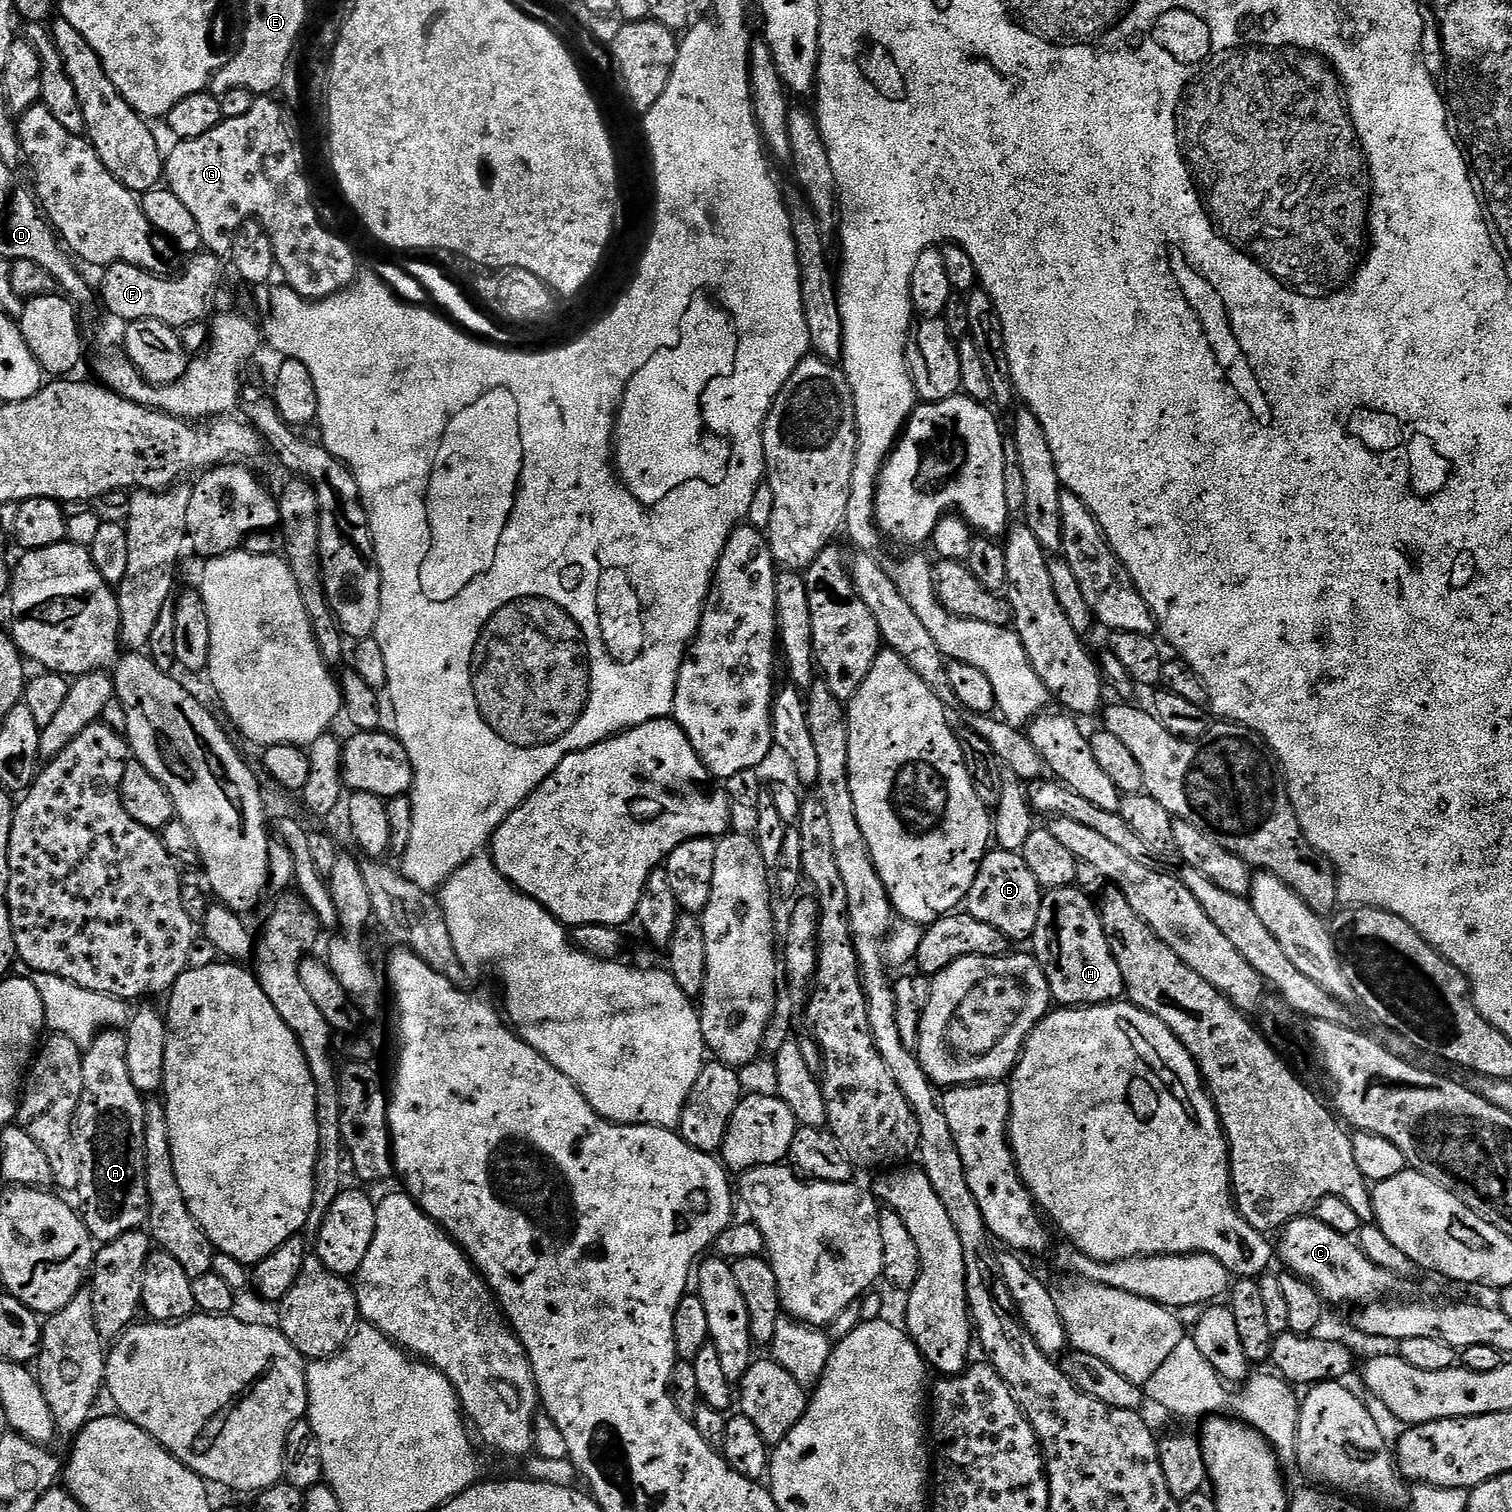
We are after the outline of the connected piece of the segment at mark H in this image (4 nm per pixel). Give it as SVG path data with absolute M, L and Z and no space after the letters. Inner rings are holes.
M1049 888L1038 910L1038 926L1030 941L1048 979L1053 1001L1060 1006L1111 1004L1125 995L1124 975L1110 950L1099 907L1079 888Z

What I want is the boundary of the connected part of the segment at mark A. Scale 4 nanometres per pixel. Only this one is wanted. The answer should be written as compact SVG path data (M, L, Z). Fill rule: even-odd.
M105 1030L91 1044L87 1045L84 1052L84 1061L82 1062L84 1089L82 1090L82 1098L78 1102L76 1121L72 1123L72 1138L76 1141L76 1153L80 1163L80 1186L78 1189L80 1204L78 1203L78 1211L80 1217L84 1220L84 1225L88 1227L89 1234L97 1242L107 1242L114 1238L122 1238L122 1234L141 1231L148 1224L146 1154L144 1153L144 1110L146 1100L141 1092L136 1090L133 1083L130 1082L129 1067L126 1066L126 1050L127 1038L125 1033L120 1030Z

